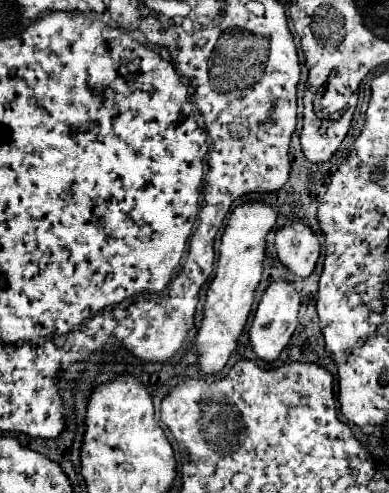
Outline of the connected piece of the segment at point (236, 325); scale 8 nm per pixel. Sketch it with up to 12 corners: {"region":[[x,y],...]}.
{"region":[[233,210],[207,288],[197,366],[217,374],[245,328],[277,212]]}

